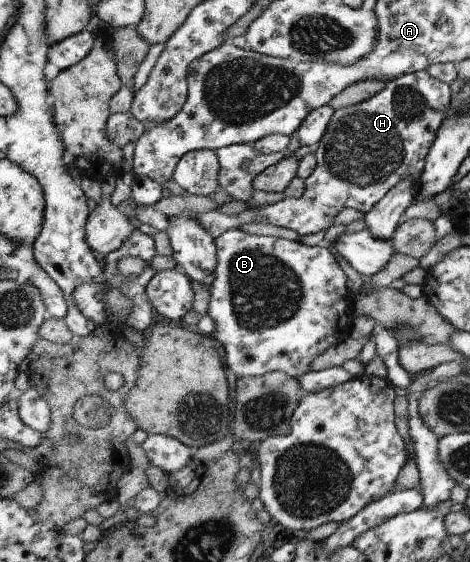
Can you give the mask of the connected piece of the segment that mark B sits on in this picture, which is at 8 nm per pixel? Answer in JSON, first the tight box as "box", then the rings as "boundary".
{"box":[208,229,353,379],"boundary":[[[231,229],[214,238],[217,243],[217,257],[218,257],[218,269],[216,276],[214,277],[214,283],[210,285],[210,301],[208,305],[208,314],[215,322],[215,329],[213,337],[226,350],[226,362],[227,367],[234,372],[237,378],[243,379],[244,377],[261,377],[266,373],[271,372],[283,372],[289,377],[299,379],[305,373],[312,369],[312,364],[318,357],[321,357],[323,353],[331,347],[331,345],[337,345],[343,340],[347,339],[349,331],[351,331],[351,323],[353,323],[353,309],[349,307],[351,301],[349,301],[349,291],[347,291],[347,277],[345,273],[341,271],[341,267],[337,265],[335,257],[331,255],[331,251],[328,248],[313,246],[309,247],[304,245],[299,240],[287,240],[284,238],[276,238],[272,236],[257,236],[255,233],[245,233],[239,229]]]}

